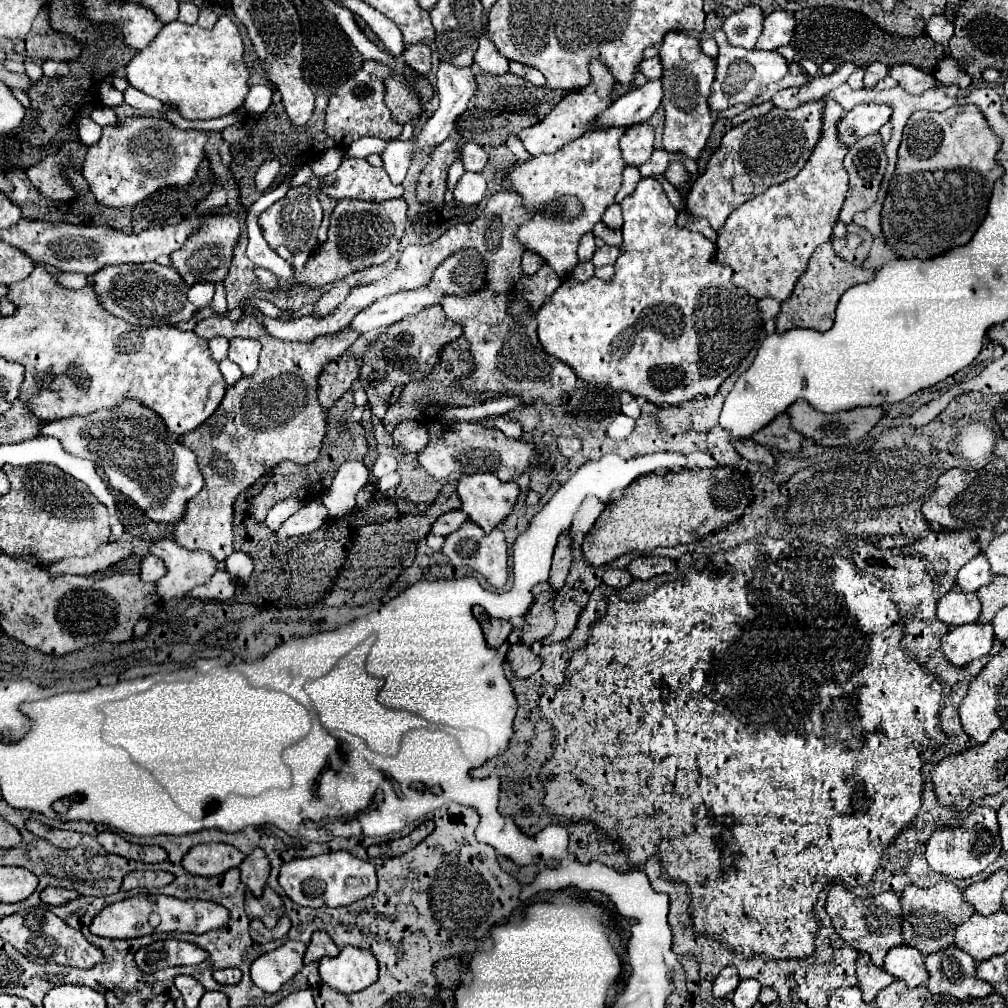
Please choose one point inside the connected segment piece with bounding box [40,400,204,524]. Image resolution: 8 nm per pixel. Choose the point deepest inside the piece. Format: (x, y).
(141, 459)

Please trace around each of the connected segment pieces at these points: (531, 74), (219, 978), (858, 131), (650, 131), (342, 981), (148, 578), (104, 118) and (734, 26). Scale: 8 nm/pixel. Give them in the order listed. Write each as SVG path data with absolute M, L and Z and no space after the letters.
M510 62L510 72L516 74L516 76L522 76L524 80L536 84L536 86L544 86L546 84L546 78L540 70L528 66L528 64L520 64L520 62Z
M222 968L222 970L214 970L214 980L218 984L238 984L242 978L242 974L236 968Z
M860 104L852 108L844 116L844 120L840 120L838 138L846 146L852 146L858 138L878 132L880 126L890 120L890 116L892 116L892 106L888 104Z
M648 122L628 126L624 130L624 136L620 138L624 162L628 166L642 166L654 150L652 144L654 144L654 128Z
M344 946L334 958L320 960L322 980L342 994L352 994L368 988L378 980L376 956L356 946Z
M148 554L142 558L142 568L140 568L140 578L144 582L158 582L166 574L166 566L160 558Z
M101 105L100 108L96 108L92 112L91 117L96 118L101 127L106 126L106 124L110 124L110 126L120 124L120 120L118 120L118 116L116 116L113 108L105 105Z
M746 6L734 14L730 14L724 20L724 34L728 44L752 50L756 46L756 40L762 32L762 22L764 22L764 12L760 6Z

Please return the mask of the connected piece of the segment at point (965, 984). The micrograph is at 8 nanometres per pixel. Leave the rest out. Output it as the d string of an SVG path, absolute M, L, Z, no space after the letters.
M948 948L928 956L928 990L940 996L952 996L960 1002L972 1002L988 996L992 986L976 978L976 962L958 948Z

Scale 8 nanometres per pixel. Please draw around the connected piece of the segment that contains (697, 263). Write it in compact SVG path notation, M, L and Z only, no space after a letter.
M642 178L640 184L636 184L636 192L620 202L620 206L624 214L621 228L624 242L614 264L614 278L610 282L590 278L582 284L564 280L550 300L534 312L538 340L550 356L574 368L580 380L630 392L634 398L642 396L658 406L678 406L700 394L714 396L726 376L732 374L758 344L758 336L764 328L758 300L732 284L732 268L714 260L714 242L700 232L684 230L676 224L678 212L656 180Z

